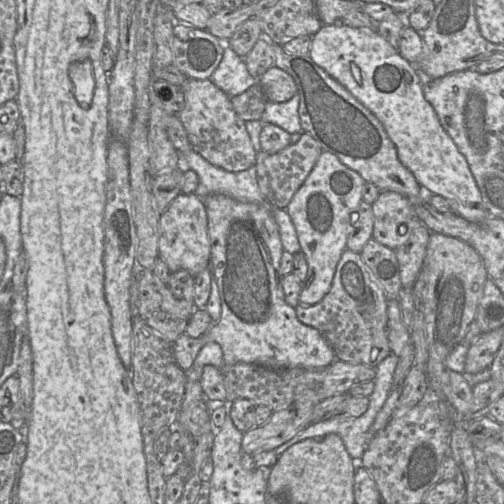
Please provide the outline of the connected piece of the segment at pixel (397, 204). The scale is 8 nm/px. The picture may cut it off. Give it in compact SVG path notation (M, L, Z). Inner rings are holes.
M380 191L371 209L372 238L393 250L406 242L414 227L423 224L409 200L394 191Z

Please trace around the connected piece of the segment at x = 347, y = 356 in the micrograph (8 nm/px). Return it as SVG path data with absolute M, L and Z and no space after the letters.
M346 248L337 263L328 293L318 303L298 305L295 311L302 324L322 334L333 349L336 360L376 368L391 353L386 329L387 300L360 253Z

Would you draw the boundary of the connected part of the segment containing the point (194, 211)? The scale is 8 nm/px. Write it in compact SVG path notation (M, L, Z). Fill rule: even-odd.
M180 193L161 214L159 221L158 257L166 263L171 273L186 270L195 277L204 269L210 268L207 213L202 199L194 193Z

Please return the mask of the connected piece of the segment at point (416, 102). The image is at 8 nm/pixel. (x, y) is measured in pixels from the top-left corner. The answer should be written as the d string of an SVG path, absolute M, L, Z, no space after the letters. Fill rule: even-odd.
M344 24L323 25L312 36L309 55L316 65L377 117L394 143L399 161L412 172L426 193L449 199L455 213L470 222L480 223L490 216L467 160L424 97L415 71L416 64L404 59L376 29L354 28ZM352 65L358 68L361 82L354 78Z

